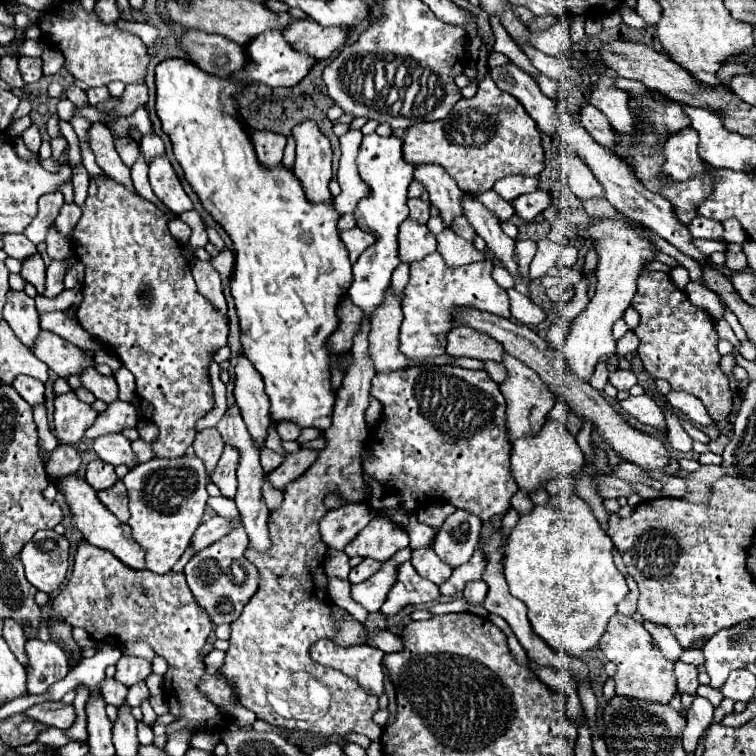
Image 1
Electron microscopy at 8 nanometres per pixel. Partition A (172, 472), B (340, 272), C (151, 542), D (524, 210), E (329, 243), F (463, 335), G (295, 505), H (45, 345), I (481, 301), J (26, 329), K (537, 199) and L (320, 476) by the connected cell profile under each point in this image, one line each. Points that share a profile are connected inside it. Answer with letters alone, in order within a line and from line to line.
A C
B E
D K
F
G L
H
I
J

